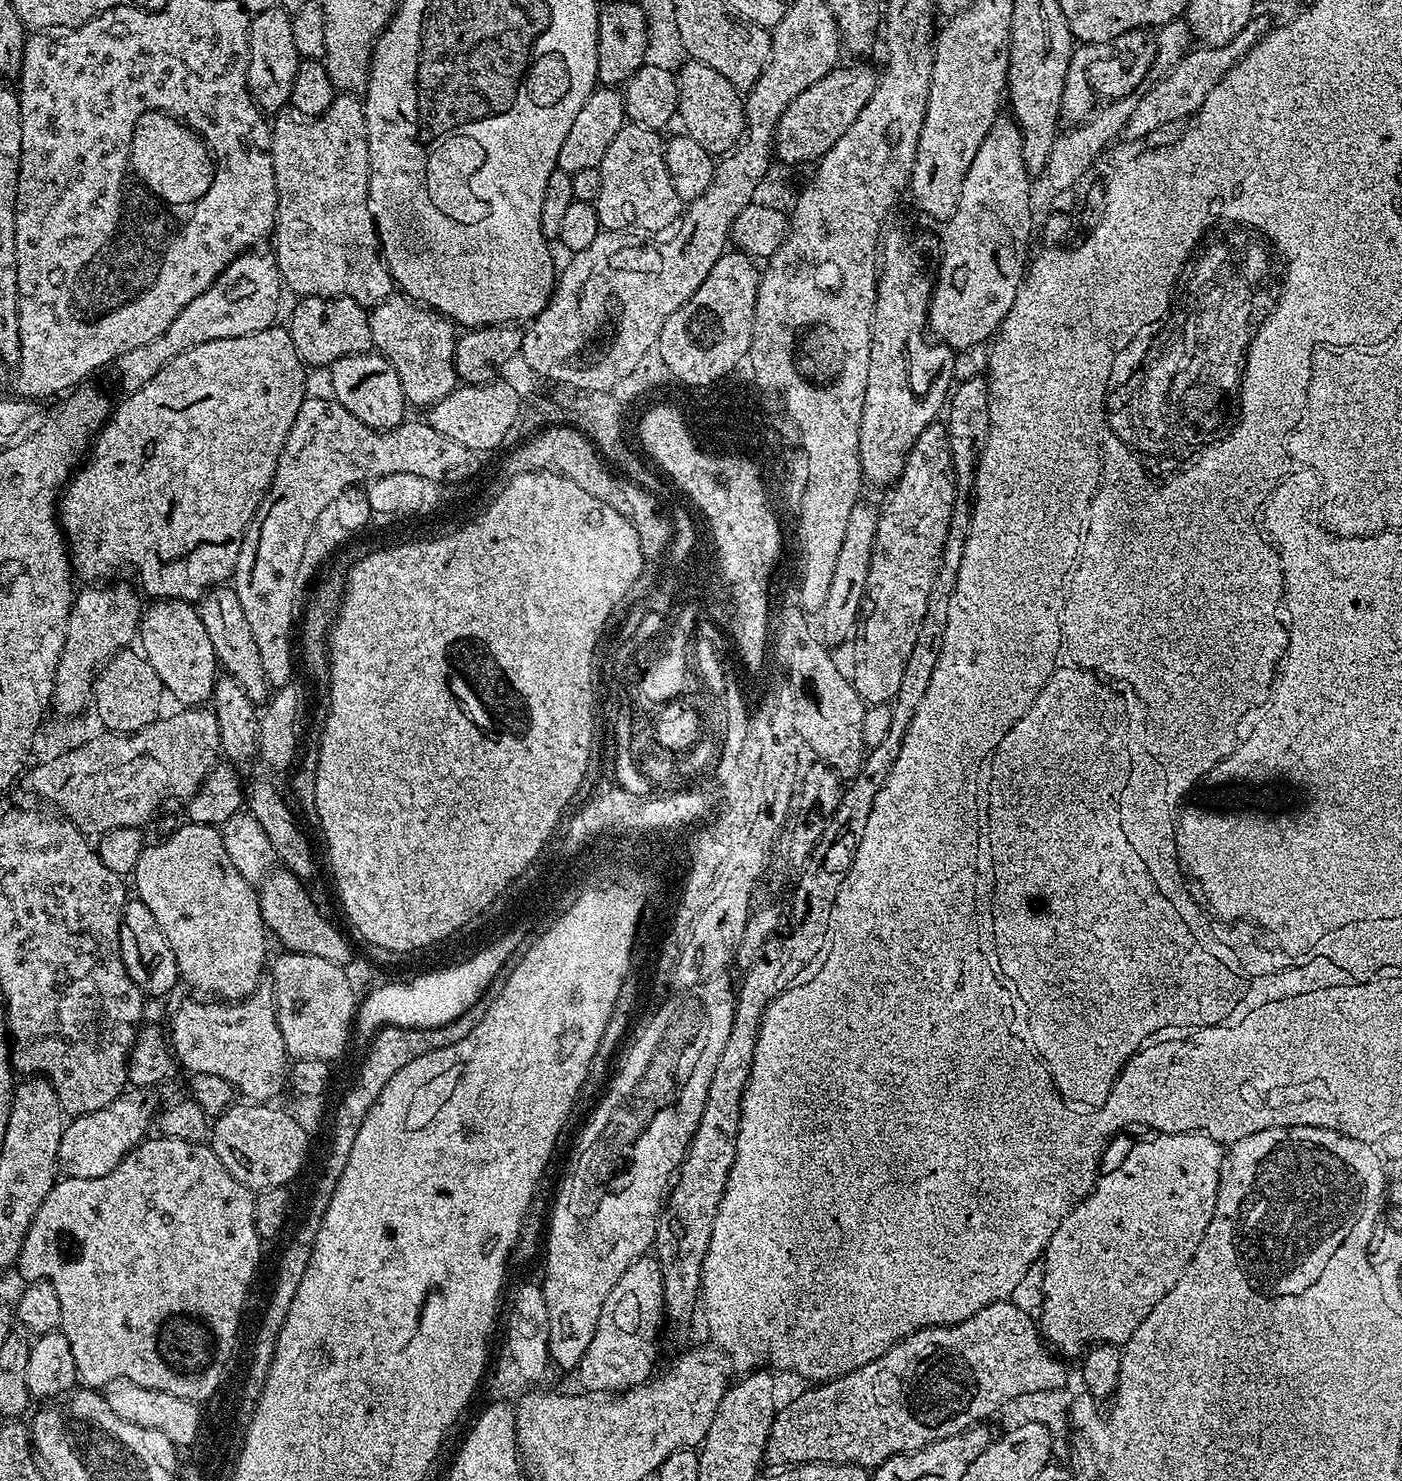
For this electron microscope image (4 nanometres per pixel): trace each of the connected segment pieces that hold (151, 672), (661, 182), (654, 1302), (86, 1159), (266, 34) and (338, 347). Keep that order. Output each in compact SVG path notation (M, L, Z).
M139 651L117 652L108 659L96 674L92 684L92 704L94 716L109 732L140 732L150 726L161 715L160 703L166 700L164 683L158 678L154 666Z
M625 123L624 128L614 134L614 142L610 142L610 150L606 150L599 169L602 190L598 190L595 206L601 229L643 230L656 234L659 228L671 229L679 221L682 201L674 190L674 182L670 182L664 140L657 129Z
M646 1254L638 1258L618 1278L614 1290L606 1294L606 1302L602 1306L602 1314L598 1318L598 1326L594 1330L594 1338L590 1338L590 1346L586 1346L586 1354L582 1354L578 1375L580 1375L581 1389L592 1394L619 1394L630 1388L637 1388L639 1384L648 1383L653 1375L652 1362L656 1358L656 1327L665 1323L664 1299L662 1298L662 1274L660 1263L655 1255Z
M133 1087L127 1094L110 1102L110 1106L65 1123L62 1146L58 1148L59 1171L67 1178L83 1180L110 1174L110 1170L114 1170L149 1135L148 1127L151 1124L153 1127L158 1112L154 1093L152 1088Z
M281 6L255 13L248 25L248 41L250 42L248 89L257 106L268 114L279 113L283 109L280 107L283 104L287 105L292 98L294 74L298 74L298 66L302 58L298 54L298 46L294 46L291 25L292 17L289 9Z
M306 296L292 308L292 317L286 321L294 350L298 350L305 365L327 369L338 358L350 354L362 354L373 351L369 309L345 296L329 298L327 296Z

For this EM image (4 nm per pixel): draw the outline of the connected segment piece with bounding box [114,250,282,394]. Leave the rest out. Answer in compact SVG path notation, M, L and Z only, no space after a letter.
M249 250L236 256L234 262L230 262L230 266L226 266L226 270L218 274L218 278L205 292L198 294L198 298L194 298L190 306L180 311L178 318L170 322L170 326L161 336L150 338L150 342L142 346L134 346L134 350L126 350L126 354L116 359L114 369L116 368L116 376L120 379L121 393L127 394L134 390L142 390L142 386L146 386L146 382L150 382L150 378L154 378L158 370L162 370L162 366L178 358L178 354L194 346L202 346L202 342L214 342L222 338L242 338L246 334L254 334L258 330L273 327L277 323L276 315L280 312L280 288L282 292L280 271L276 265L275 255L271 251L260 251L264 250Z

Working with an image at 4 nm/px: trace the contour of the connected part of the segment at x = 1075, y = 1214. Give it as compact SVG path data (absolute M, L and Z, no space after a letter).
M1162 1132L1149 1135L1149 1137L1149 1140L1138 1141L1121 1158L1117 1168L1110 1169L1108 1173L1105 1171L1097 1179L1095 1188L1088 1193L1085 1200L1079 1200L1074 1206L1074 1210L1070 1210L1070 1214L1066 1214L1066 1218L1062 1218L1062 1226L1058 1226L1058 1230L1054 1230L1054 1238L1050 1238L1050 1242L1046 1246L1042 1257L1044 1301L1040 1304L1040 1316L1038 1312L1038 1327L1040 1335L1061 1357L1069 1358L1068 1356L1076 1355L1079 1357L1085 1350L1098 1344L1124 1345L1132 1337L1134 1330L1138 1330L1138 1326L1142 1326L1142 1322L1146 1322L1150 1310L1154 1310L1154 1306L1158 1306L1158 1302L1162 1302L1162 1298L1166 1298L1166 1294L1170 1290L1174 1290L1178 1278L1182 1278L1182 1270L1186 1270L1190 1258L1194 1258L1194 1250L1198 1250L1198 1242L1202 1242L1202 1234L1206 1234L1206 1226L1214 1214L1214 1206L1218 1198L1220 1167L1224 1161L1225 1149L1218 1141L1212 1140L1200 1132L1183 1132L1182 1134Z

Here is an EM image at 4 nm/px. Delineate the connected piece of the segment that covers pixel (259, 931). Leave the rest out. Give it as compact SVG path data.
M184 822L169 840L164 840L161 844L149 843L136 863L135 880L135 895L143 904L150 906L154 922L158 922L162 934L174 950L183 983L197 988L200 991L197 993L225 1002L242 1000L261 987L260 971L263 968L265 971L266 968L264 955L268 952L268 944L264 941L266 929L260 914L259 898L253 885L242 878L242 874L238 874L234 862L230 862L226 855L219 827Z

